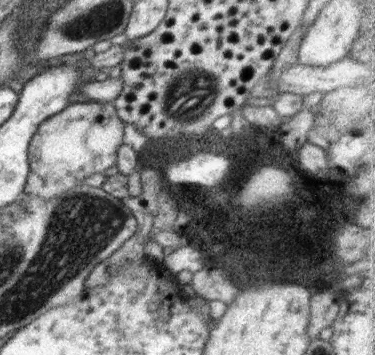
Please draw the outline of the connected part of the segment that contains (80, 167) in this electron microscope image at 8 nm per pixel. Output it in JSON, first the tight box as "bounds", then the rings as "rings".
{"bounds":[23,102,124,199],"rings":[[[77,102],[47,118],[29,144],[30,172],[23,194],[43,199],[63,198],[87,177],[103,174],[116,165],[117,150],[124,144],[124,126],[112,102]]]}

